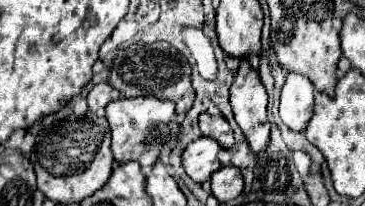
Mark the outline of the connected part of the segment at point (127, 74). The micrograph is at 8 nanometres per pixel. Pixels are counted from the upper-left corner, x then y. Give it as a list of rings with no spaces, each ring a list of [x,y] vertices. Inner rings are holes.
[[[153,43],[153,45],[133,45],[125,51],[119,51],[113,65],[111,65],[111,77],[109,83],[95,85],[89,95],[87,103],[91,111],[105,109],[109,101],[123,97],[155,97],[155,99],[171,99],[177,103],[177,113],[187,113],[193,105],[195,91],[191,85],[191,65],[189,61],[169,43]]]

